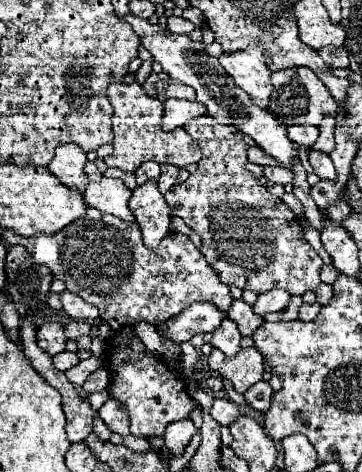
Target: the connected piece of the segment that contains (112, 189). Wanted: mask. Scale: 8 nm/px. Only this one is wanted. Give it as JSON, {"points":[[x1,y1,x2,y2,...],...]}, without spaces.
{"points":[[102,177,102,181,98,181,98,183,88,183,88,187,84,191,84,201,86,201,86,205,112,213,124,221,134,221,134,215,128,209,130,195,132,195,132,191,124,185,122,179]]}

